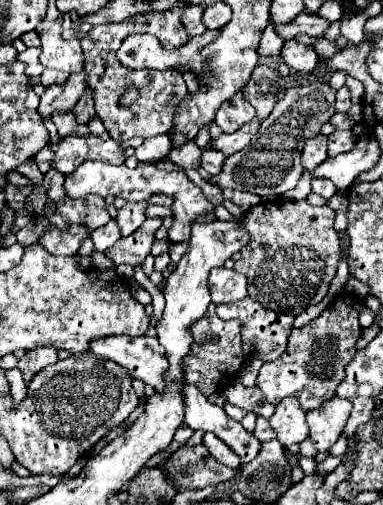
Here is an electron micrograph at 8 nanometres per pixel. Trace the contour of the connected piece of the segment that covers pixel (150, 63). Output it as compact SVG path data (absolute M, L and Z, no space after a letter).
M206 31L178 49L164 49L154 35L130 35L118 49L118 59L128 69L180 69L180 65L188 65L200 75L204 65L200 49L216 39L216 35L218 31Z

